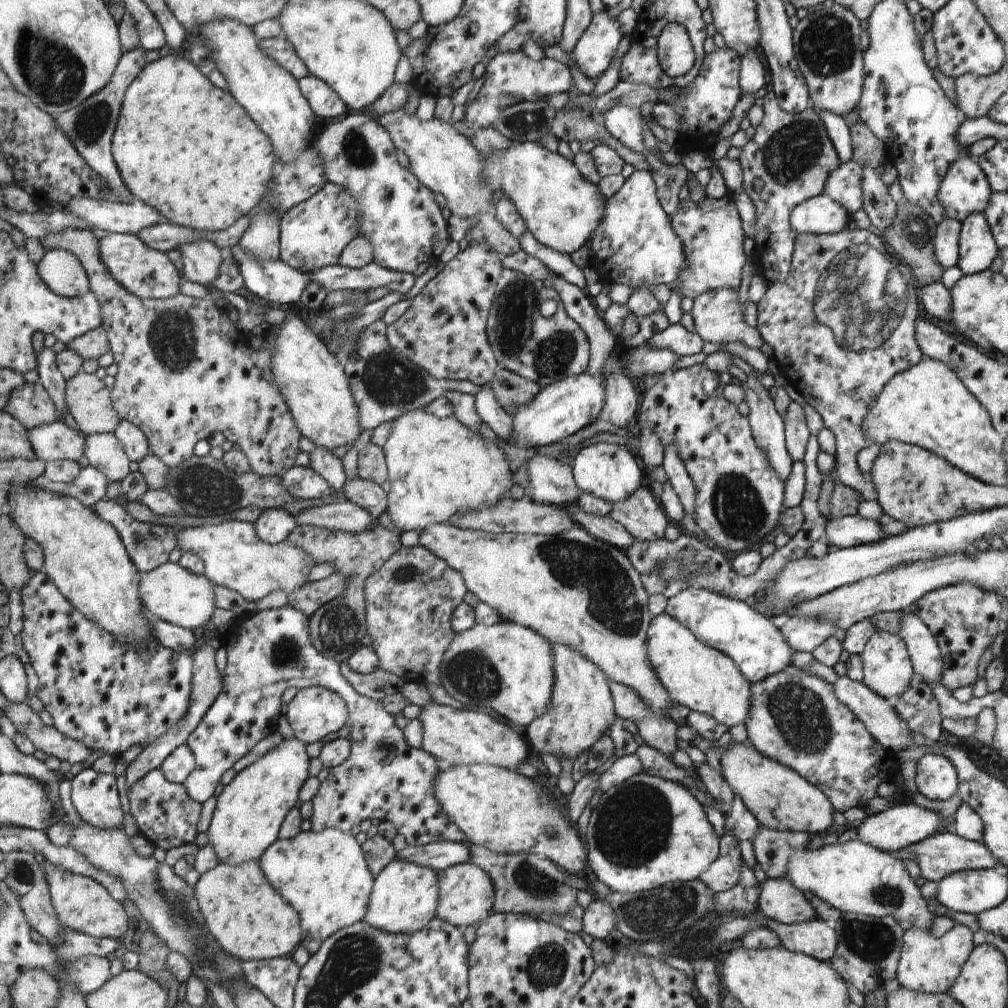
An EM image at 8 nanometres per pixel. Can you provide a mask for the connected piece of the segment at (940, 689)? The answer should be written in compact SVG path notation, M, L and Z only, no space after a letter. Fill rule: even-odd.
M941 683L930 684L932 694L936 700L939 712L942 719L953 718L974 718L976 719L978 714L986 708L993 709L994 704L1002 698L1003 692L997 691L994 693L988 693L982 698L972 698L966 703L960 703L954 698L952 691L947 690Z

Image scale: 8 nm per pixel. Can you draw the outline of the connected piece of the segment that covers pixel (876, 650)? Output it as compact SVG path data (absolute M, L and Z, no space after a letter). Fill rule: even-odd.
M876 630L860 656L864 668L863 684L872 688L878 696L887 700L901 696L909 689L914 674L912 658L909 656L905 641L898 635Z

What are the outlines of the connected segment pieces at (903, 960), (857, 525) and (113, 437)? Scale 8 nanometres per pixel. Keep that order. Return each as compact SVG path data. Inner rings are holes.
M956 924L940 938L934 937L931 930L912 927L903 932L896 979L901 987L912 991L932 994L949 993L973 949L972 929L966 928L965 925Z
M859 515L834 518L825 525L825 535L829 546L836 549L852 548L860 544L870 544L885 539L878 521L862 518Z
M101 433L87 436L86 456L90 461L90 465L95 468L100 468L108 476L108 479L113 482L120 482L130 476L130 464L132 460L125 450L124 444L118 439L116 433Z

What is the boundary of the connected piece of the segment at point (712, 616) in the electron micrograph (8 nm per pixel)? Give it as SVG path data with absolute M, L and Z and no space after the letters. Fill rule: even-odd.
M680 586L677 594L668 598L664 613L692 630L698 640L710 648L730 656L750 684L761 683L771 675L785 671L795 652L782 636L780 628L772 624L772 618L762 615L748 601L734 600L700 586Z

